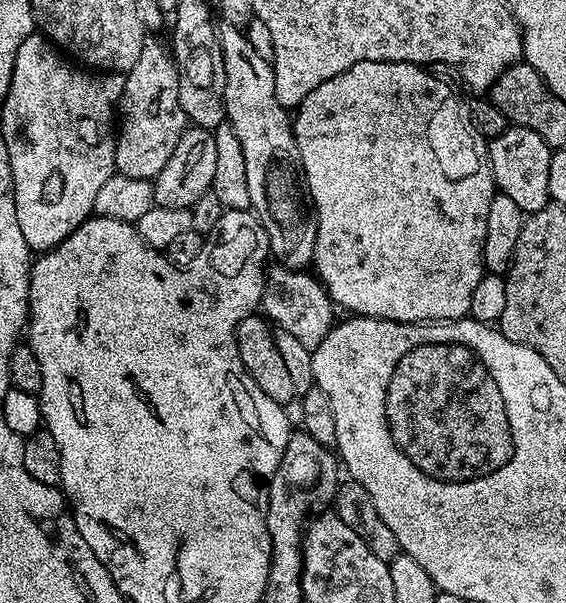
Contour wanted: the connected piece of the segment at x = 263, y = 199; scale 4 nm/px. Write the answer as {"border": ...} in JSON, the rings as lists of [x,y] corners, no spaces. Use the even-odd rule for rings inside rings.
{"border":[[[222,22],[217,29],[217,40],[221,43],[225,70],[225,118],[235,129],[239,145],[243,145],[243,161],[247,161],[247,189],[251,189],[251,210],[267,233],[272,258],[277,259],[280,266],[289,267],[292,271],[305,271],[312,264],[317,244],[317,211],[313,207],[313,198],[309,196],[305,166],[293,132],[293,119],[275,97],[272,62],[259,57],[248,34],[235,25]]]}

